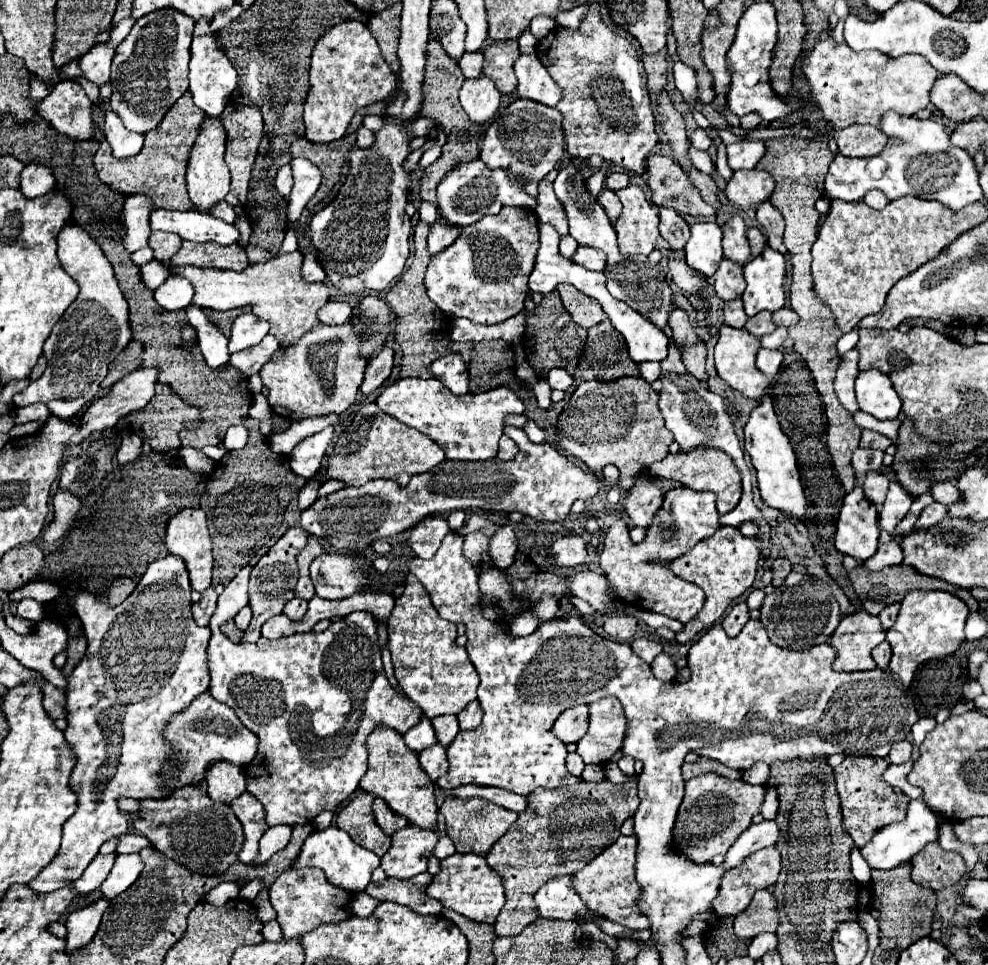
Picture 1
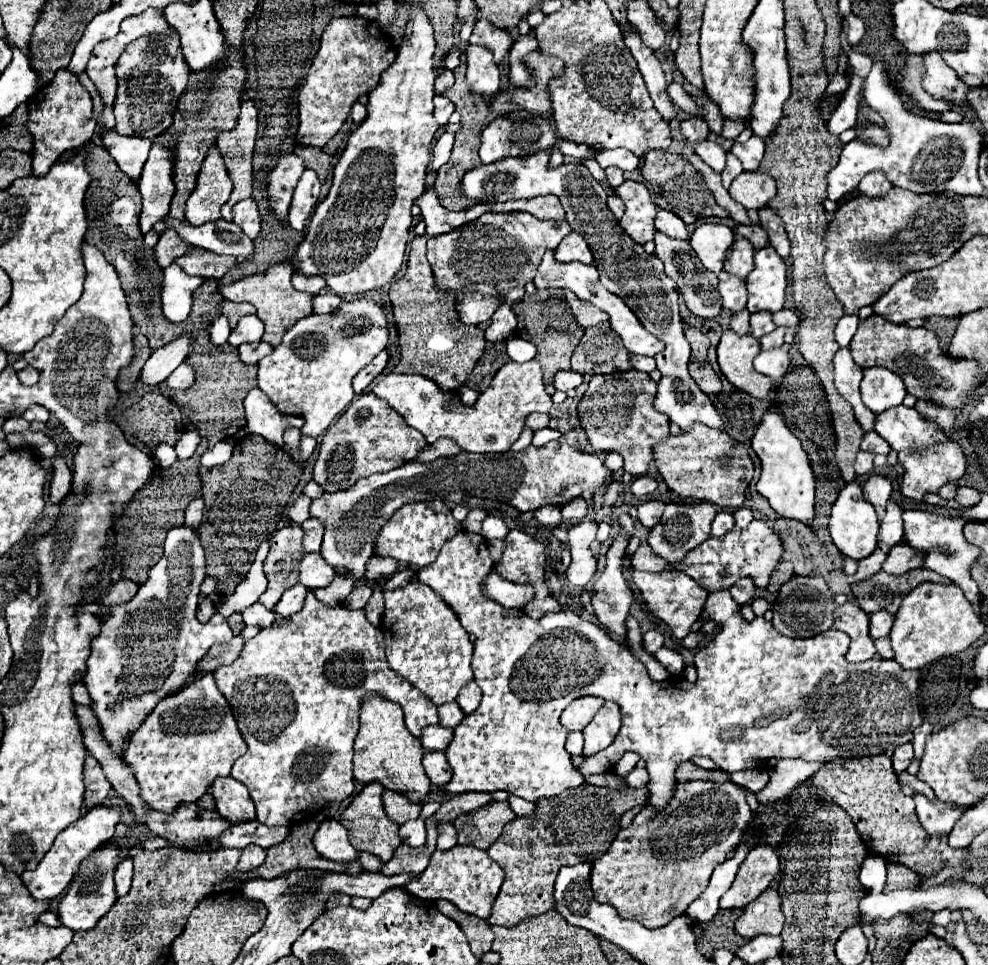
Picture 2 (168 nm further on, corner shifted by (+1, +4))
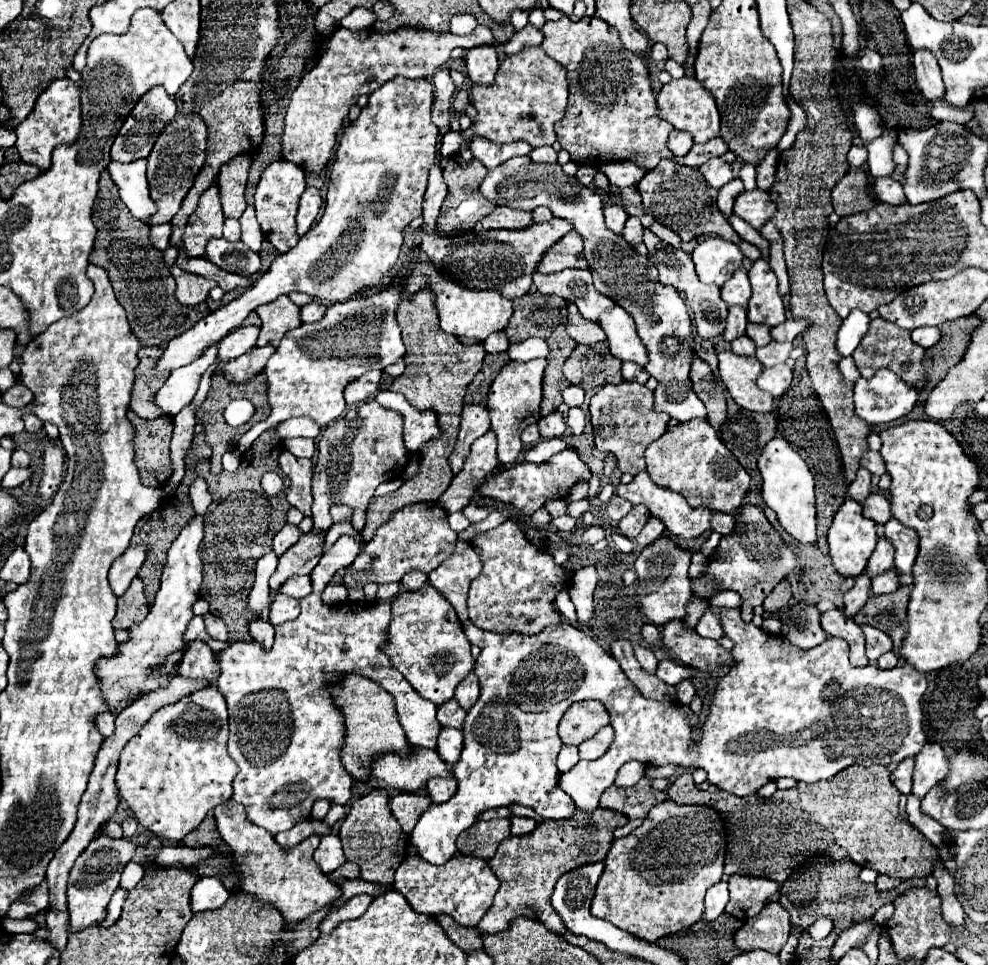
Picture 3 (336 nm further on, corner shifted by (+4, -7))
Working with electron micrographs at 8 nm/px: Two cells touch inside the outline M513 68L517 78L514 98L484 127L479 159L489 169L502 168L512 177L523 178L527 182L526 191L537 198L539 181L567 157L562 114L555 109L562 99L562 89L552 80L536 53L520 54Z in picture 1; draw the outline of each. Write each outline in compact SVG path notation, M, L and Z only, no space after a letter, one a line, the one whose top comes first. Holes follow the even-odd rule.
M536 53L520 54L514 62L517 86L514 97L531 99L556 108L562 99L562 89L552 80Z
M514 97L510 105L499 111L484 130L479 159L489 169L502 168L512 177L523 178L527 182L526 191L532 198L538 196L539 181L567 157L562 114L531 99Z

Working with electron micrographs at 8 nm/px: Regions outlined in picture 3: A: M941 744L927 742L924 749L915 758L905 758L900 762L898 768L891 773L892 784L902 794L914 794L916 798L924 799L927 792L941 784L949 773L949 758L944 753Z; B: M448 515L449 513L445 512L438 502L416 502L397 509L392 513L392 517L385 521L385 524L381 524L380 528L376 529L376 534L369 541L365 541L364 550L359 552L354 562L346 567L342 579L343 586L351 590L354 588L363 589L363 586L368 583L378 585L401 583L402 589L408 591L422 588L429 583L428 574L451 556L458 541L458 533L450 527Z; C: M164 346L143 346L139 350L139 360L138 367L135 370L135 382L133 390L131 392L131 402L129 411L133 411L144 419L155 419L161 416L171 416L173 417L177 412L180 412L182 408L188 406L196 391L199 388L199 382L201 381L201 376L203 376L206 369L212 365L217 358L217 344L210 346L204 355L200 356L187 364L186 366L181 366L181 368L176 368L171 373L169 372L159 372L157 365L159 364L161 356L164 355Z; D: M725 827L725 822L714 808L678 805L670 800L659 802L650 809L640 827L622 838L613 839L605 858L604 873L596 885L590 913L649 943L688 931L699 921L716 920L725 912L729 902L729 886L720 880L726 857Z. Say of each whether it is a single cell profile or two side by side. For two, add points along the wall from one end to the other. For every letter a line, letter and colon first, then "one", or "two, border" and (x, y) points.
A: two, border (915, 758), (912, 773), (912, 791)
B: two, border (427, 574), (420, 569), (412, 569), (401, 578), (401, 582)
C: two, border (170, 373), (154, 396), (154, 401), (169, 415)
D: two, border (720, 881), (715, 883), (704, 895), (704, 908), (701, 920)

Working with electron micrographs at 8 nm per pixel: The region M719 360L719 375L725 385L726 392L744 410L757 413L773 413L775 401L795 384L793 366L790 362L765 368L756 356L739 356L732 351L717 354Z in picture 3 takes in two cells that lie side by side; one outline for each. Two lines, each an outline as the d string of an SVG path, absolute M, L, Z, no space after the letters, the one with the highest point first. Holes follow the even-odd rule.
M732 351L717 354L719 375L726 392L744 410L757 413L773 413L775 401L773 395L757 386L757 379L764 370L756 356L739 356Z
M790 362L764 368L757 379L757 386L773 395L776 400L781 398L793 384L795 384L793 366Z

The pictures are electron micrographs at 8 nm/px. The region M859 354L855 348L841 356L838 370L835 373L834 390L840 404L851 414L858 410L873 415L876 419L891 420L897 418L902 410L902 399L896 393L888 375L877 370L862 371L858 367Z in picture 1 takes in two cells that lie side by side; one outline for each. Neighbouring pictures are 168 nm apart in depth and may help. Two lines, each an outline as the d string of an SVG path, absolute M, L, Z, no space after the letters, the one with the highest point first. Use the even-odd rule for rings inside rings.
M855 348L847 351L841 356L838 370L835 373L834 390L840 404L851 414L860 410L858 400L855 395L855 379L860 373L858 367L859 354Z
M860 370L855 379L855 395L860 410L876 419L897 418L902 410L902 399L896 393L891 379L877 370Z

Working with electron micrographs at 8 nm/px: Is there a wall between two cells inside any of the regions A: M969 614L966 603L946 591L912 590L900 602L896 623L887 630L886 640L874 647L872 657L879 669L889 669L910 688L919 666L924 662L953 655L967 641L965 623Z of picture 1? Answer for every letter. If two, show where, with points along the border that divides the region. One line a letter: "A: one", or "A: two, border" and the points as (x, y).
A: two, border (887, 639), (891, 648), (889, 668)

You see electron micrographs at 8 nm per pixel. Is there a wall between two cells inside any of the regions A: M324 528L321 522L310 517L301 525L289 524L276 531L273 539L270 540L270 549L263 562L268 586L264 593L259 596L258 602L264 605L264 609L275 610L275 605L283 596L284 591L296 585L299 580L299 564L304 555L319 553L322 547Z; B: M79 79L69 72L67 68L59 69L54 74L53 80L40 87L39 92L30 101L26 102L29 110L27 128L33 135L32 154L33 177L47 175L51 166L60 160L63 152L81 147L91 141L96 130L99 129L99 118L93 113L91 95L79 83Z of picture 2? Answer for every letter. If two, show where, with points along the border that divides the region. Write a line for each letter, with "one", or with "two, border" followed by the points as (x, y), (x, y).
A: two, border (300, 525), (303, 531), (301, 551), (304, 554)
B: one

